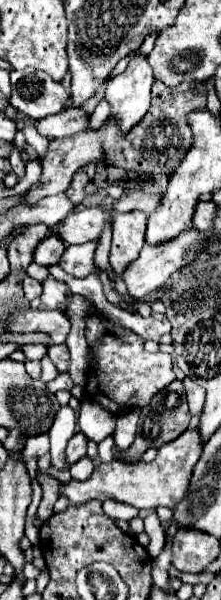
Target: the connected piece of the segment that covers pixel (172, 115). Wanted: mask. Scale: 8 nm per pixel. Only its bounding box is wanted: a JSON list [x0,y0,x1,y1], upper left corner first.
[25,83,205,205]

